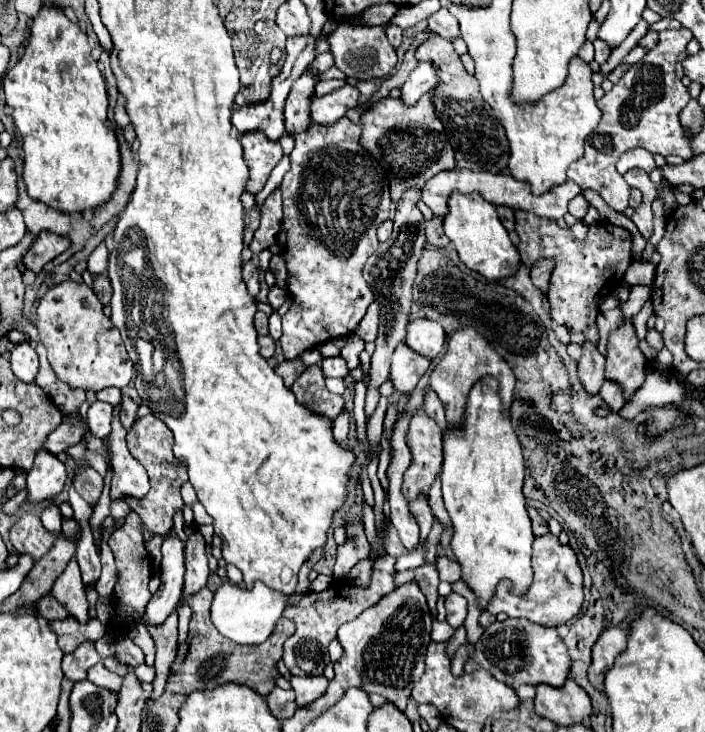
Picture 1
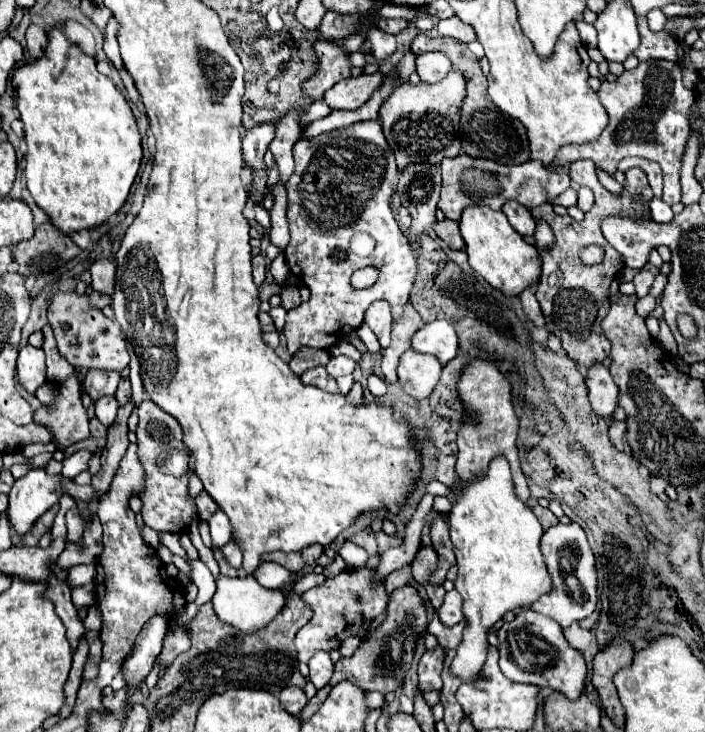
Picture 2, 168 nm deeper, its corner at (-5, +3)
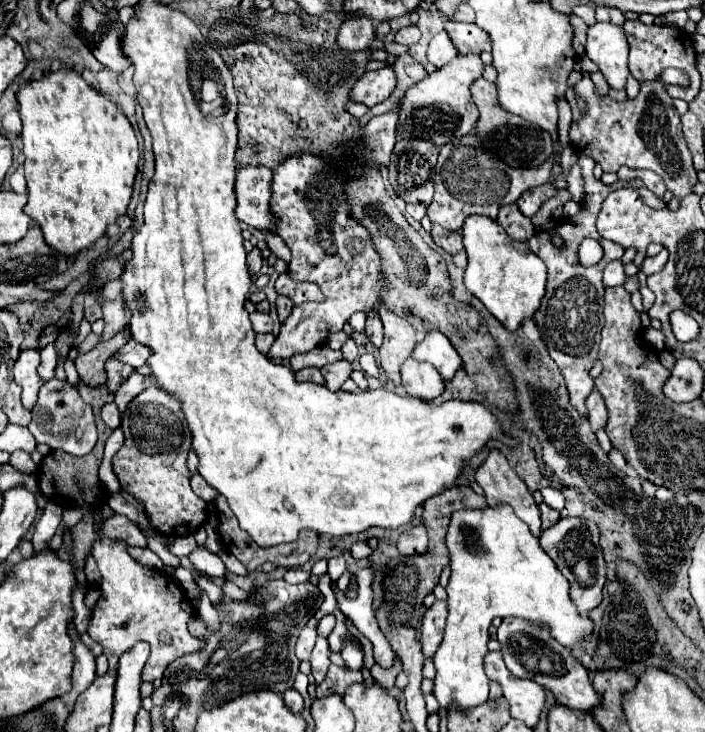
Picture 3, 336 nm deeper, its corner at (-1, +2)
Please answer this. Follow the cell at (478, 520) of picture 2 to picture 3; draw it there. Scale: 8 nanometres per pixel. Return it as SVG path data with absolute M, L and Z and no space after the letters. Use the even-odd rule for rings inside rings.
M509 504L453 512L445 542L453 570L445 588L449 594L449 616L443 642L433 658L437 668L433 694L443 708L455 702L463 710L487 700L489 678L483 672L483 658L493 618L517 616L533 624L547 624L551 636L563 646L573 646L591 632L591 620L579 616L569 600L569 582Z

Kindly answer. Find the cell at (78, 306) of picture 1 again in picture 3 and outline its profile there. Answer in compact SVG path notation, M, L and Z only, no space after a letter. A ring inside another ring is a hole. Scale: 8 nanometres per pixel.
M131 340L129 346L121 346L119 350L115 350L111 354L111 358L117 358L119 362L125 362L125 364L129 364L133 368L139 368L139 366L143 366L147 362L149 354L151 354L149 348L145 348L145 346L137 344L135 340Z

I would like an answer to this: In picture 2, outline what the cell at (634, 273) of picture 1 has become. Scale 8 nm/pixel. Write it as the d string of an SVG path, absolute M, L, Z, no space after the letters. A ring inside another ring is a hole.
M641 269L639 273L637 273L637 277L633 279L633 285L635 285L635 295L637 297L643 297L643 295L647 295L647 291L651 289L651 283L653 283L653 273L649 271L649 269Z

